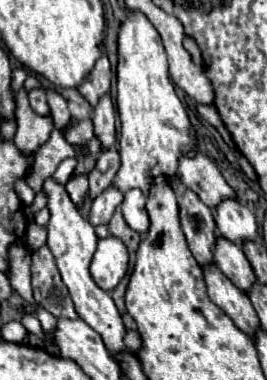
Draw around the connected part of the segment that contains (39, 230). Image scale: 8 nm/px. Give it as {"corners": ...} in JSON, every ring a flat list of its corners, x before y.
{"corners":[[34,216,28,222,28,230,26,230,24,242,26,242,26,246,30,250,36,250,36,248,40,248,40,246,46,244,46,226,36,224,36,218]]}

